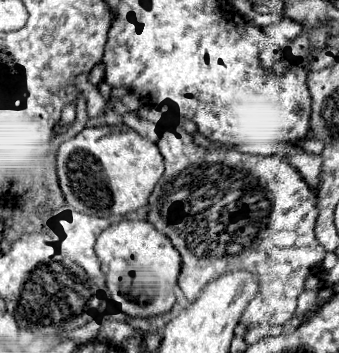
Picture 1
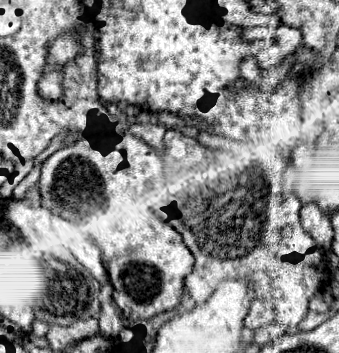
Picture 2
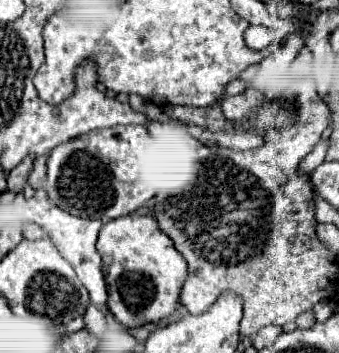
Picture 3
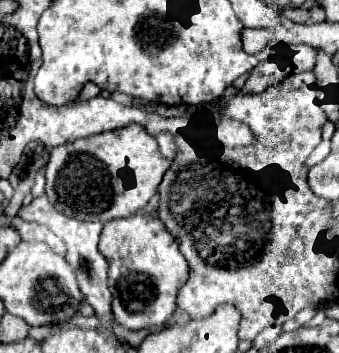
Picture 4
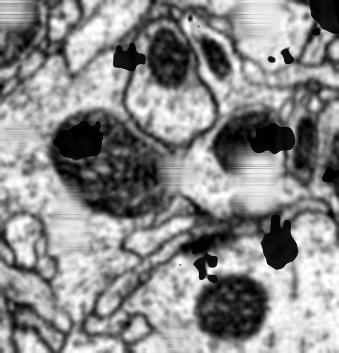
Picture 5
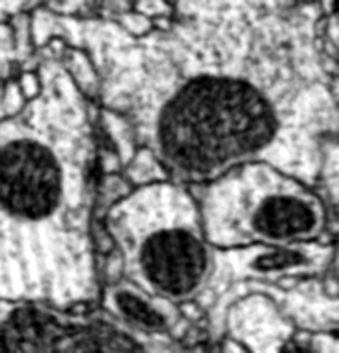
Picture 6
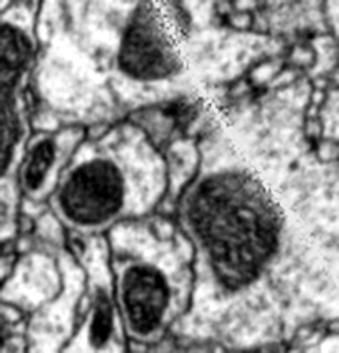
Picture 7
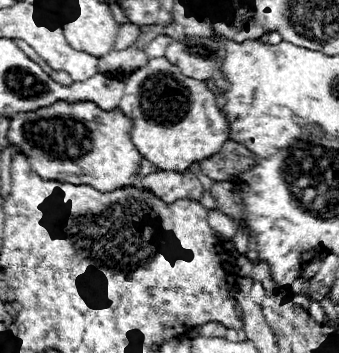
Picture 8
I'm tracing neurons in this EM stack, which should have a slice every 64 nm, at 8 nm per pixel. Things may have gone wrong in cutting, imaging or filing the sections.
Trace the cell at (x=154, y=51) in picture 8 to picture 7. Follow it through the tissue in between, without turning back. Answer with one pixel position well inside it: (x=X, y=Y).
(x=28, y=208)

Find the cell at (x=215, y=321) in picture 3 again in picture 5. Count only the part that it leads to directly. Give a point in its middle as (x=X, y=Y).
(x=115, y=0)

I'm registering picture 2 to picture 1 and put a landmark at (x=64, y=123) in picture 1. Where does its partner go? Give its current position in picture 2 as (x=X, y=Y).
(x=62, y=133)

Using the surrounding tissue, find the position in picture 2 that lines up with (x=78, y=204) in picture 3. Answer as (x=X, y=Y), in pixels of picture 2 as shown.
(x=66, y=208)

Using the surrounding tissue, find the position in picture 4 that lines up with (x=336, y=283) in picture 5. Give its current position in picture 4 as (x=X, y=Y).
(x=56, y=23)

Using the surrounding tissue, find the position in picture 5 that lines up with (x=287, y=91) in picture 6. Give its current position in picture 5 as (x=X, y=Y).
(x=44, y=112)

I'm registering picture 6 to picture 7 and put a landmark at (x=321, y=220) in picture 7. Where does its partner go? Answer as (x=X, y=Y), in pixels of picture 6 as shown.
(x=230, y=22)

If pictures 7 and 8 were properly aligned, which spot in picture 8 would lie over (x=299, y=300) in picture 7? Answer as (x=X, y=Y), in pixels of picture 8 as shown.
(x=45, y=288)

